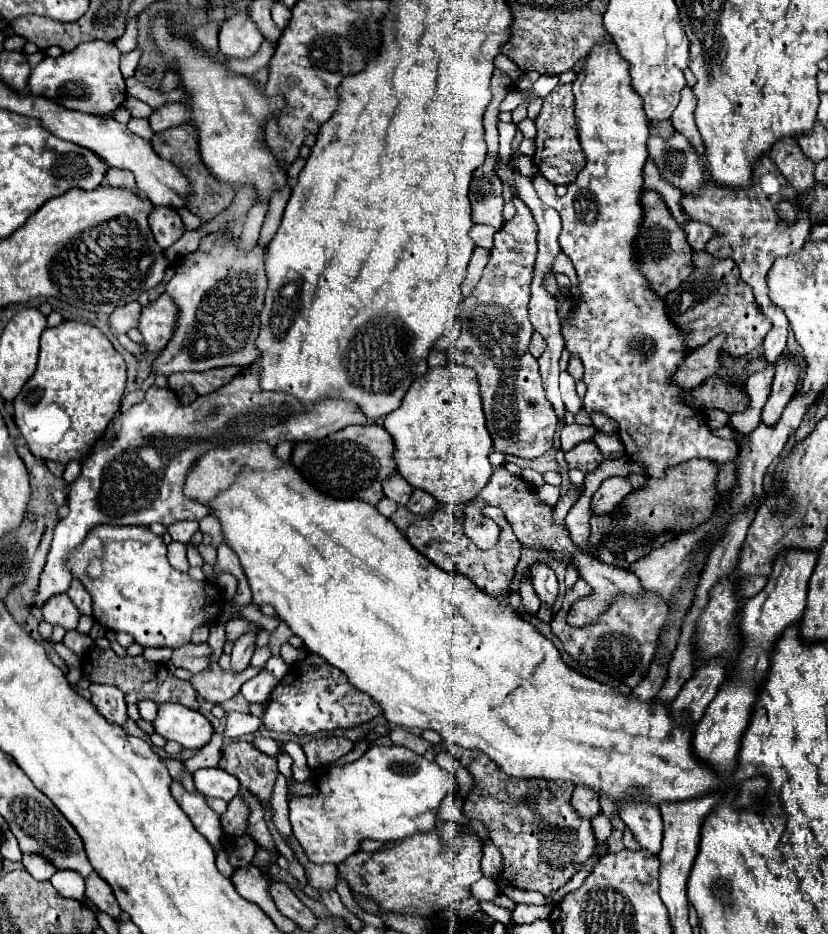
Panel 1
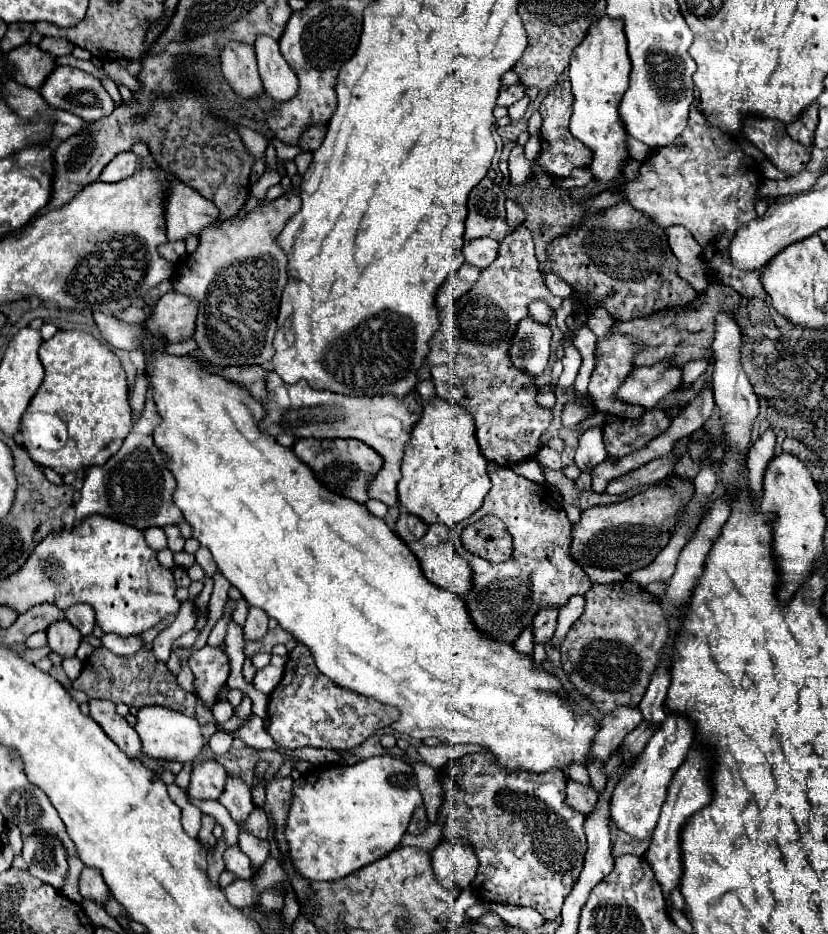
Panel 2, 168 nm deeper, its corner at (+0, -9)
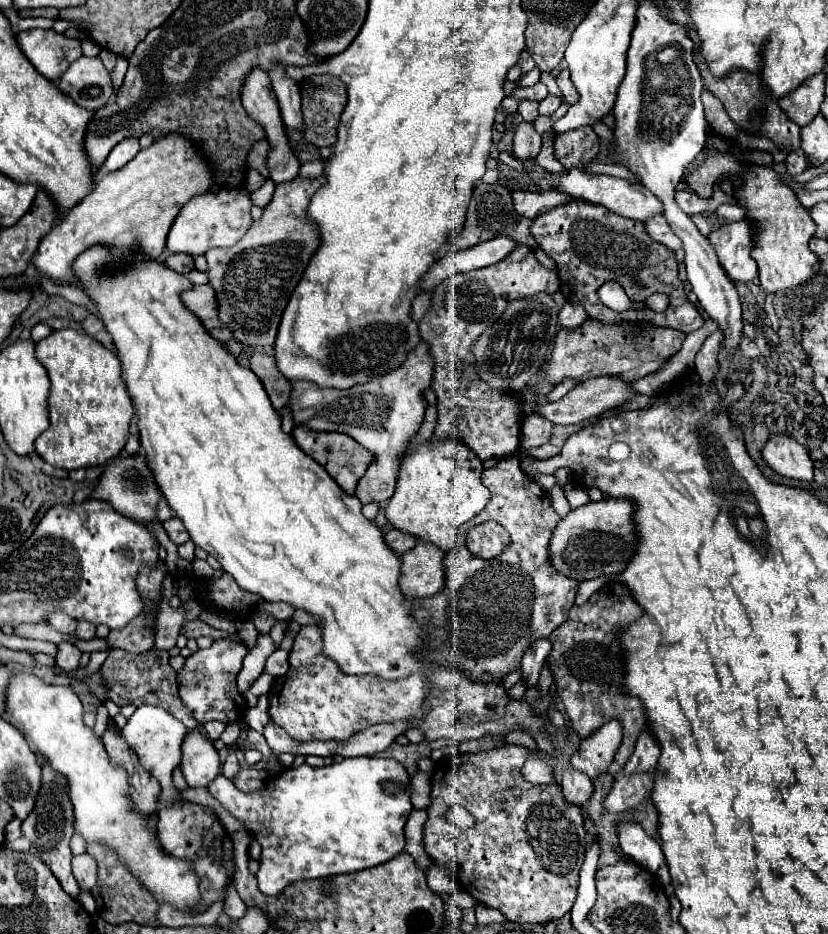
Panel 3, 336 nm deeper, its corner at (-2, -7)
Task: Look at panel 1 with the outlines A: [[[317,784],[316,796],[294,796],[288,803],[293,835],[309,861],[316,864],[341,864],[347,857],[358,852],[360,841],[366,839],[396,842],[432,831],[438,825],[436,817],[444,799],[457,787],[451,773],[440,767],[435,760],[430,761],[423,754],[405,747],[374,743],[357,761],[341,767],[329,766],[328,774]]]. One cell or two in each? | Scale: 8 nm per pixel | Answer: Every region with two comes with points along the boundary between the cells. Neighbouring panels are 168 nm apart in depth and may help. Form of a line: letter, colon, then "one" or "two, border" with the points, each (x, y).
A: one

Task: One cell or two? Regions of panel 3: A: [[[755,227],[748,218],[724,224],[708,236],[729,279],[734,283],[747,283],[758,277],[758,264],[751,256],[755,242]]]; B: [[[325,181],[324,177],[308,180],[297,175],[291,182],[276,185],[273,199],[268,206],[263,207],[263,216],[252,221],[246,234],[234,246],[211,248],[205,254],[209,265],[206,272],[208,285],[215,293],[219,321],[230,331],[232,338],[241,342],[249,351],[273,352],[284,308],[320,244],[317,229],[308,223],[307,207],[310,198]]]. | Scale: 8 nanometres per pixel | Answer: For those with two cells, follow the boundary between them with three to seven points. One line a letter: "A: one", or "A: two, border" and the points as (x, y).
A: one
B: one

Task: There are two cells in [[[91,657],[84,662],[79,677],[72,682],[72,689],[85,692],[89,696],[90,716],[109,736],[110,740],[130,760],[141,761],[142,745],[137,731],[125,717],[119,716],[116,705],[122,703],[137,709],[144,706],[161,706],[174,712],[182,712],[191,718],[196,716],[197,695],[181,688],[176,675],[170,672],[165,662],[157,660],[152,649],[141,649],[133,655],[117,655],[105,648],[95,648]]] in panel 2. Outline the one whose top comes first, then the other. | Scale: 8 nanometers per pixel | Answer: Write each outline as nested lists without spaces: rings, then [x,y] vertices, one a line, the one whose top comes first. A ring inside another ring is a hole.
[[[101,647],[95,648],[90,656],[84,662],[79,677],[72,682],[73,690],[85,692],[90,699],[107,700],[114,705],[122,703],[127,705],[127,707],[135,706],[137,709],[143,708],[144,706],[161,706],[169,708],[174,712],[182,712],[182,714],[191,718],[196,716],[197,695],[187,692],[187,690],[177,684],[176,675],[170,672],[165,662],[157,660],[151,648],[138,650],[133,655],[117,655]]]
[[[90,699],[88,704],[92,720],[101,726],[105,735],[109,736],[130,760],[141,761],[142,745],[139,735],[125,717],[117,714],[116,705],[107,700],[98,699]]]

